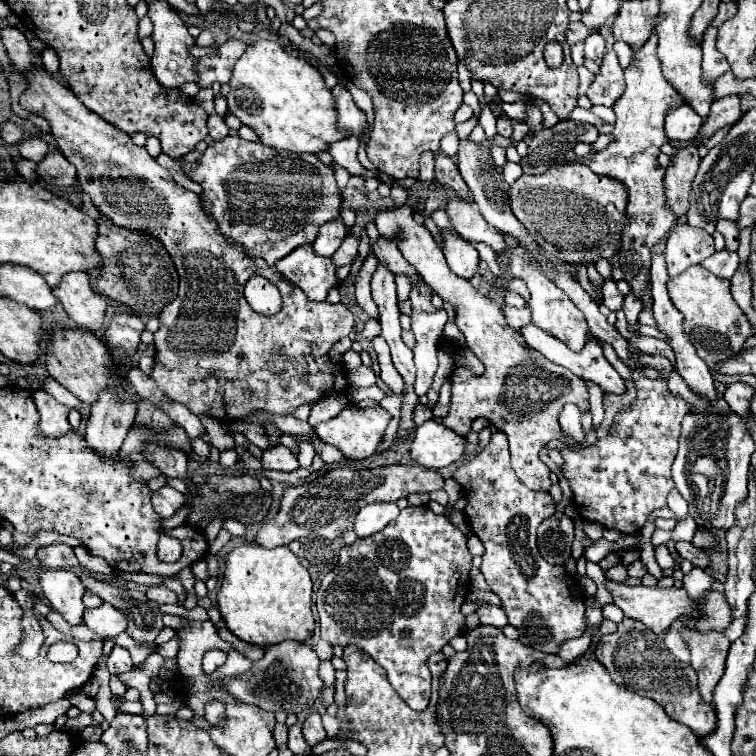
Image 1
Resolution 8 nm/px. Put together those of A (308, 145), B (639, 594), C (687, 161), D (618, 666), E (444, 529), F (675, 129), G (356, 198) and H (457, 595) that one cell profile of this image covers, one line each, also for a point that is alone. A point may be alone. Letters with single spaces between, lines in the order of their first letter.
A
B
C
D
E H
F
G

